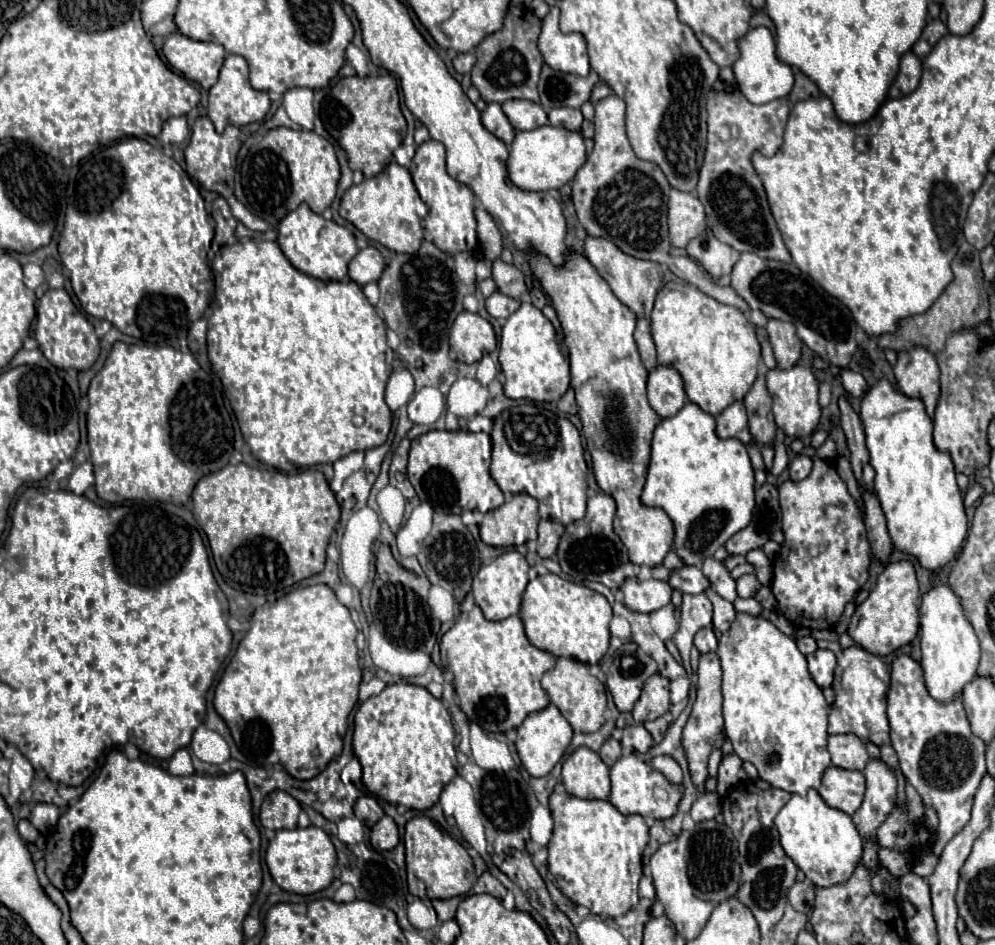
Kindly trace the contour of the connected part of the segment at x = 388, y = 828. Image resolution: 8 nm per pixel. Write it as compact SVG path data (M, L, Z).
M390 816L380 818L370 832L370 844L374 850L392 850L398 844L398 828Z

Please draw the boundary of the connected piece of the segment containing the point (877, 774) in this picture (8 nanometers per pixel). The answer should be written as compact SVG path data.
M882 760L868 762L864 768L864 776L866 776L864 802L860 810L852 816L852 822L864 842L866 840L876 842L876 830L896 808L898 782L894 772Z

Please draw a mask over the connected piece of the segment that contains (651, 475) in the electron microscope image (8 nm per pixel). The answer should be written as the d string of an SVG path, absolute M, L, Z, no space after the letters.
M688 402L676 416L664 418L654 430L652 460L648 466L648 478L642 492L642 504L650 508L662 508L674 524L674 548L684 566L702 566L706 558L724 546L724 542L746 528L754 508L754 470L744 444L736 438L720 440L714 432L716 422L710 414L702 412L696 404Z

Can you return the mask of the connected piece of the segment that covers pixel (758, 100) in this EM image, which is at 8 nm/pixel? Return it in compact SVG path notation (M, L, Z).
M754 28L740 40L740 58L732 66L740 92L752 104L766 104L788 96L794 84L794 74L788 64L782 64L774 52L774 38L768 28Z

